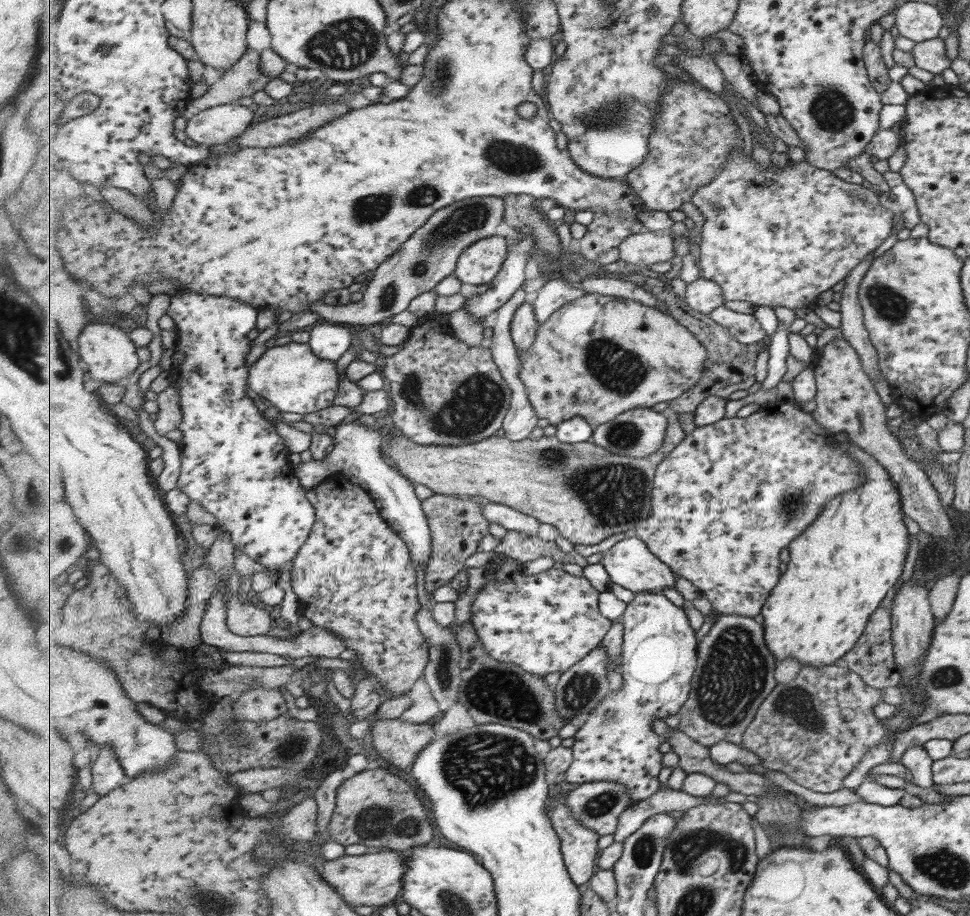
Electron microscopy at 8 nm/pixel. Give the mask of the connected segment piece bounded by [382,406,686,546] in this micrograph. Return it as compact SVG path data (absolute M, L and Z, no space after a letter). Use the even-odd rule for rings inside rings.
M668 406L661 411L667 418L667 436L662 447L653 455L637 459L631 455L620 455L592 441L567 444L556 435L538 439L526 438L519 442L507 437L491 436L485 440L463 446L450 444L417 444L395 428L391 439L385 441L383 451L395 462L399 472L415 484L424 484L436 495L453 495L461 498L473 497L511 506L515 510L534 516L539 522L554 524L561 536L574 544L592 545L607 540L613 534L621 534L638 527L649 518L654 478L658 464L686 438L681 422Z

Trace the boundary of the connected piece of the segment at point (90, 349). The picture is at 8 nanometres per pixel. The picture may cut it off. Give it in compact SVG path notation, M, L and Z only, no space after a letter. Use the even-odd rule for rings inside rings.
M91 320L81 332L78 343L78 352L87 368L91 368L90 378L93 381L119 383L138 375L142 364L138 348L135 348L133 340L121 328L109 322Z

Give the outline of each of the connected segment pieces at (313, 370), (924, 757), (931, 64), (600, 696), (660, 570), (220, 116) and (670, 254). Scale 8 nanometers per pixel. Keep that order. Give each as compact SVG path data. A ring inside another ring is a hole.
M291 341L266 350L250 368L251 391L267 399L279 412L309 414L333 406L341 391L338 362L315 356L310 343Z
M922 743L907 747L899 757L899 762L906 768L910 782L921 788L932 785L932 760L922 747Z
M935 37L916 42L911 54L914 65L931 74L939 74L945 68L950 68L950 59L945 55L942 38Z
M600 644L593 652L590 652L585 659L580 660L573 668L561 674L561 677L555 686L556 693L556 711L562 718L573 720L577 716L590 714L595 710L598 704L611 692L613 692L608 682L608 668L615 665L621 672L622 656L618 656L618 660L610 662L610 656Z
M628 536L615 543L603 553L601 562L606 566L614 584L620 584L635 594L638 592L661 593L667 587L675 589L675 584L677 584L677 578L675 578L672 568L663 563L658 556L655 556L646 541L639 536Z
M238 103L208 108L188 119L184 130L197 144L229 144L239 138L255 120L255 110Z
M653 231L629 236L621 243L620 251L621 260L634 265L673 262L678 254L671 234L657 235Z

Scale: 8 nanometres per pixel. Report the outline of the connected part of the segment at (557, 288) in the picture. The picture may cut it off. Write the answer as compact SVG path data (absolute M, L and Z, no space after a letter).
M551 279L539 289L534 301L534 309L539 324L546 323L550 316L562 306L586 295L582 287L577 289L569 285L565 280Z

